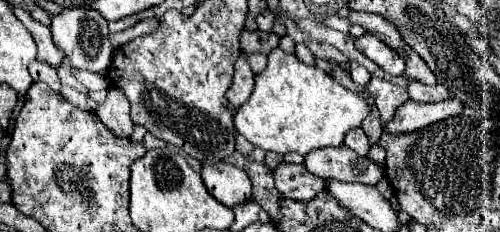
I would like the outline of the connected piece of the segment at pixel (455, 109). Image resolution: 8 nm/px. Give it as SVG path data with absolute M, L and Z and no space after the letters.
M410 99L408 103L396 109L394 119L384 129L390 135L412 133L436 121L444 121L452 115L458 115L460 111L462 111L462 103L458 99L446 99L440 103L416 103Z

